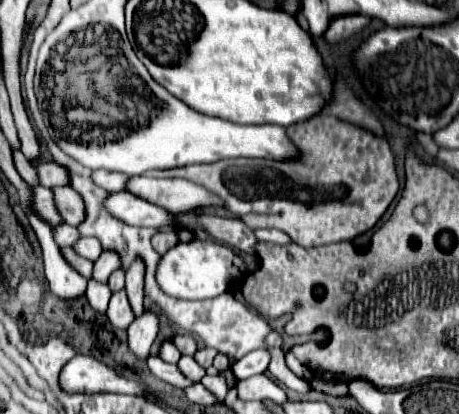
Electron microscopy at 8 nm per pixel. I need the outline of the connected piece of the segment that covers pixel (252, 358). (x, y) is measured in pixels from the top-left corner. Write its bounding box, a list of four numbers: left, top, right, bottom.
[233,349,269,381]

